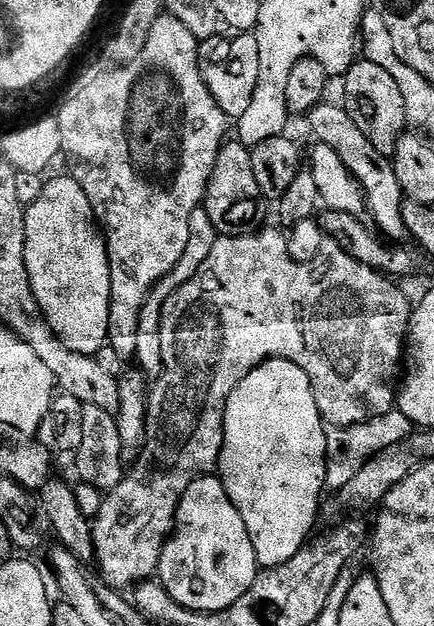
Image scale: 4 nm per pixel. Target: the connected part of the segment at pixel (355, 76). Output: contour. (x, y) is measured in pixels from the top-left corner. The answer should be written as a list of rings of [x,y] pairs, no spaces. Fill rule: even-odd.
[[[366,58],[352,64],[348,74],[343,76],[344,100],[343,106],[354,117],[354,125],[366,133],[366,138],[370,140],[370,145],[378,149],[378,153],[392,156],[396,152],[396,146],[401,137],[406,133],[406,109],[402,101],[402,93],[398,90],[398,81],[382,69],[382,65],[374,65]]]

